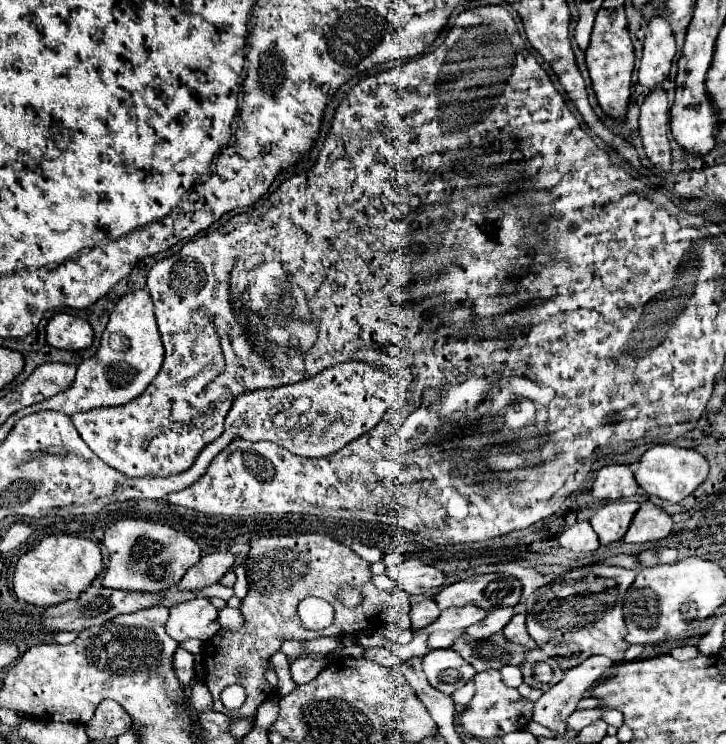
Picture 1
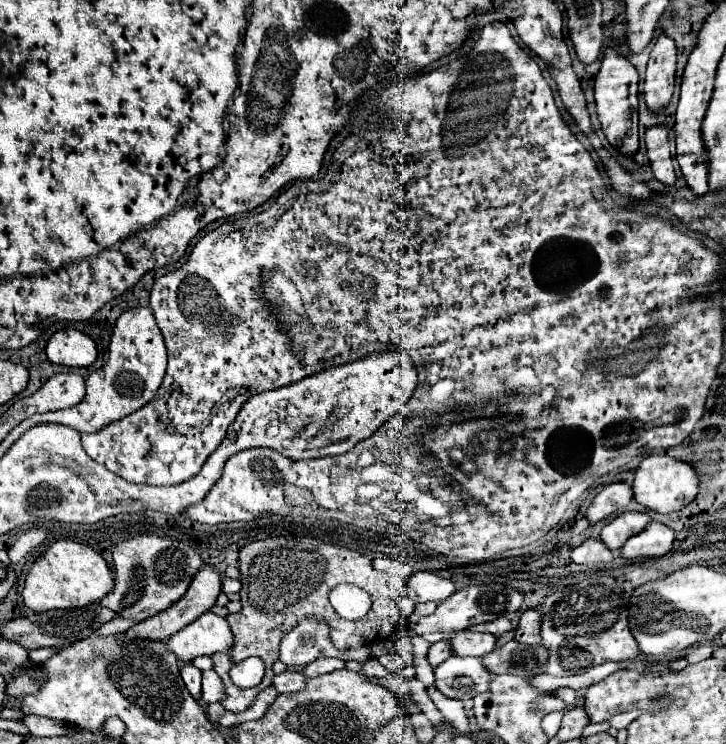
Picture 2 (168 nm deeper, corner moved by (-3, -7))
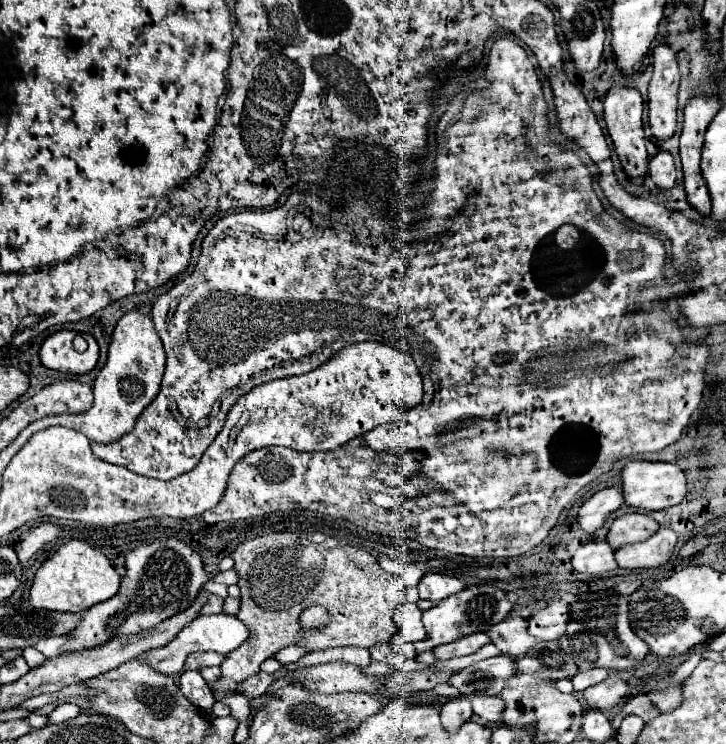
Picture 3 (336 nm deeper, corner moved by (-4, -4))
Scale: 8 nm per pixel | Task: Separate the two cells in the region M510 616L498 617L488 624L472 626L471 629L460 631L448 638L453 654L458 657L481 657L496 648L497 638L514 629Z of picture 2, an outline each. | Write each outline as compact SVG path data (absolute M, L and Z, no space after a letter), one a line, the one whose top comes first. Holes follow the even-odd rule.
M510 616L498 617L495 621L490 621L488 624L479 624L477 626L472 626L472 631L489 633L494 635L495 638L505 635L508 631L514 629L512 618Z
M472 629L460 631L448 638L448 643L453 654L458 657L481 657L491 653L496 648L497 638L489 633L472 631Z

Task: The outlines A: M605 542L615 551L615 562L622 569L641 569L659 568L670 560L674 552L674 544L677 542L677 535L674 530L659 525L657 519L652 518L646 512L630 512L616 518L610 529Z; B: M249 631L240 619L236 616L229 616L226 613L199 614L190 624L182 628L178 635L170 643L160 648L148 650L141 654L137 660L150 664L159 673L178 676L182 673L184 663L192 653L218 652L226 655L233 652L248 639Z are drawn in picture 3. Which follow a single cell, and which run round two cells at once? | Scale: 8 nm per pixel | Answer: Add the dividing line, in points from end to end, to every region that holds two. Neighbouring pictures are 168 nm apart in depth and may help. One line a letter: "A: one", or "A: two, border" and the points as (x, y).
A: two, border (661, 527), (645, 540), (624, 544), (614, 550)
B: one

